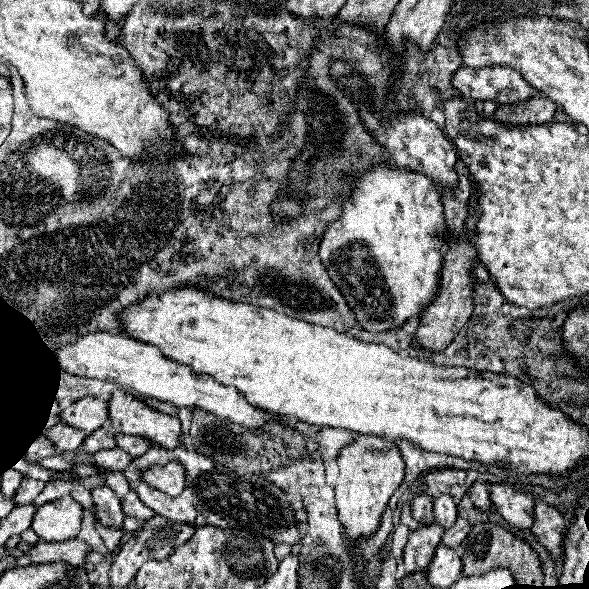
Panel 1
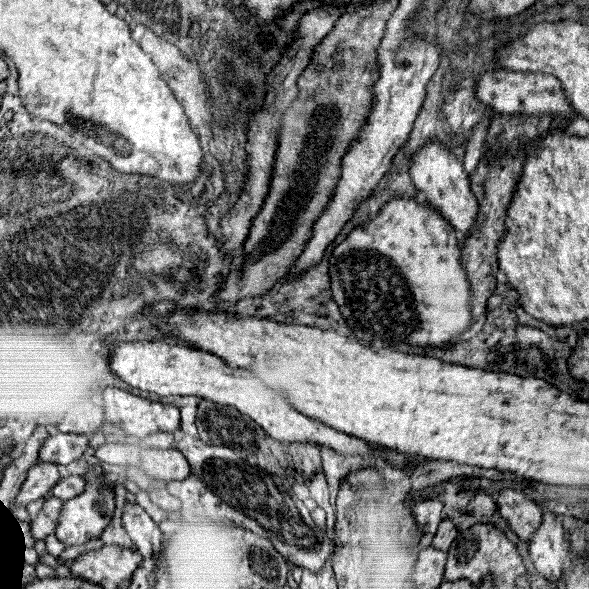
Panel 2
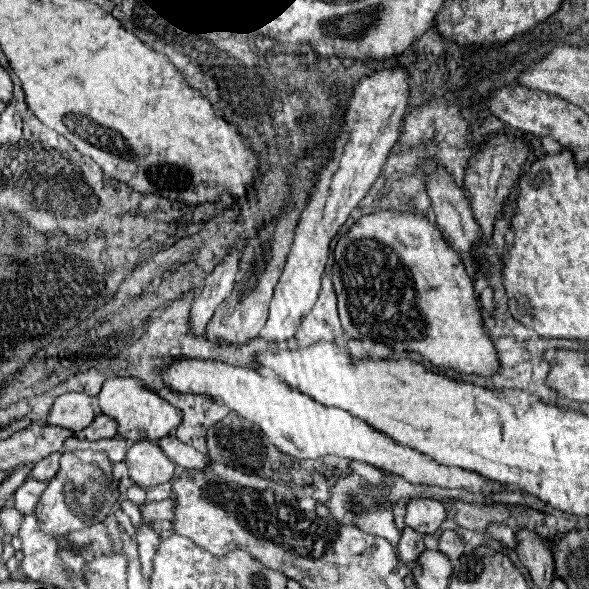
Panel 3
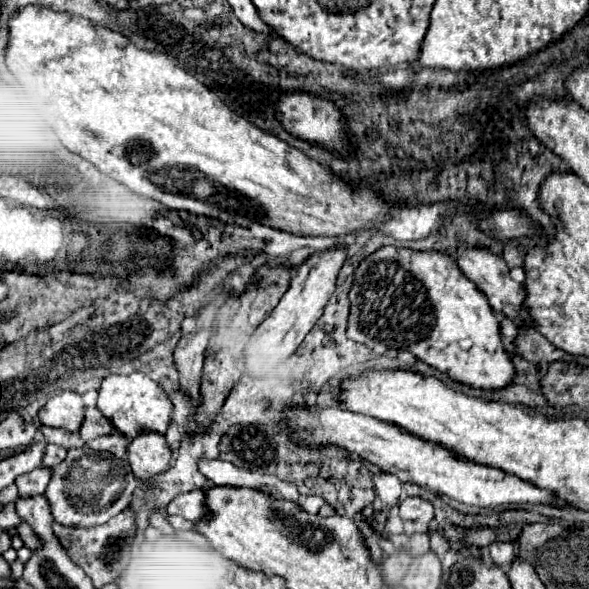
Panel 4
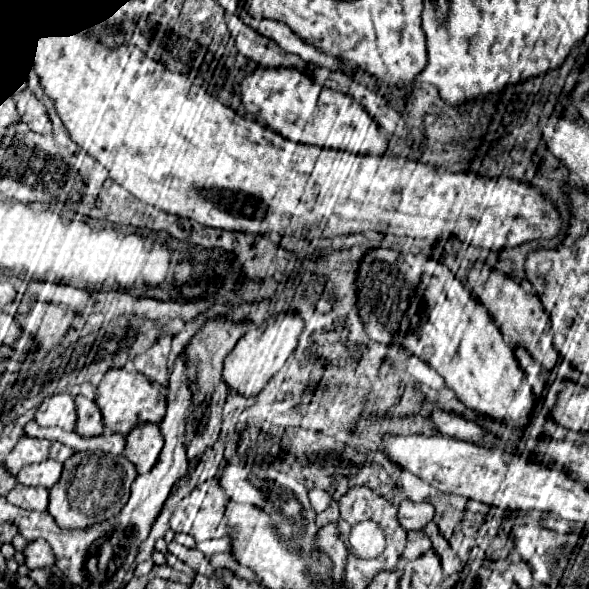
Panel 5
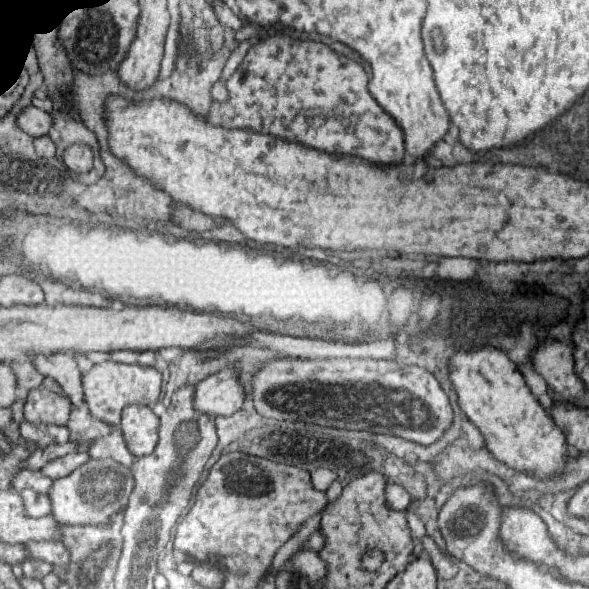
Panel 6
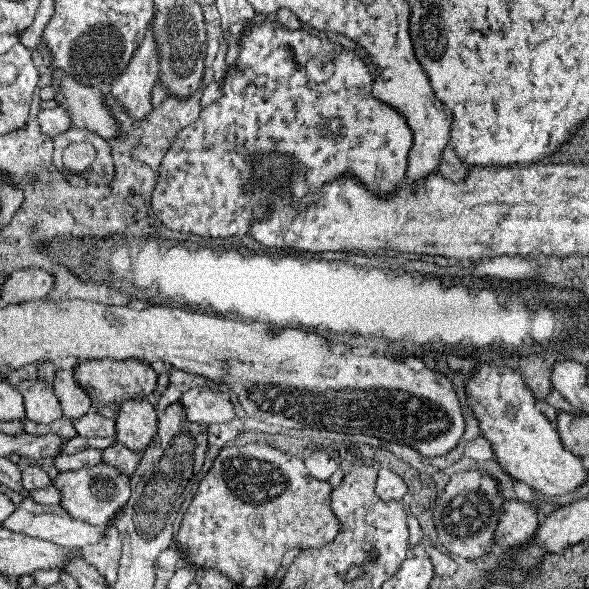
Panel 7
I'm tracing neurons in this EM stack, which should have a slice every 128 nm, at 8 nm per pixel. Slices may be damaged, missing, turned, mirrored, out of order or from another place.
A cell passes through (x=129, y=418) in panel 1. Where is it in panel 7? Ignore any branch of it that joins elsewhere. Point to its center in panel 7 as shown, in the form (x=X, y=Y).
(x=109, y=383)

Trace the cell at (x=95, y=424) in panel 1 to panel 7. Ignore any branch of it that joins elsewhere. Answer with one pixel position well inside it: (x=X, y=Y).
(x=42, y=405)

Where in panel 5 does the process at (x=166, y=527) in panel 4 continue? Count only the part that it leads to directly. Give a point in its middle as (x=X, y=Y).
(x=194, y=558)

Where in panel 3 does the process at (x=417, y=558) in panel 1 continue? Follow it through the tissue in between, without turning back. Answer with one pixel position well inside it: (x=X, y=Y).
(x=225, y=510)

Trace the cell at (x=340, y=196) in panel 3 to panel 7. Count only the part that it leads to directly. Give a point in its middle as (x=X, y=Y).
(x=206, y=407)

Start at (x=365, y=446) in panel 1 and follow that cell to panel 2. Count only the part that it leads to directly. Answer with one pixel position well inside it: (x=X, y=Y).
(x=356, y=543)

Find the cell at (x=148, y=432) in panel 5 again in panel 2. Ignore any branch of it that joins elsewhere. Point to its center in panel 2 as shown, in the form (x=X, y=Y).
(x=165, y=465)

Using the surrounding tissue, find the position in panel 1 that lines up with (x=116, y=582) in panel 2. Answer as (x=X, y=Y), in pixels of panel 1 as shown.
(x=93, y=582)

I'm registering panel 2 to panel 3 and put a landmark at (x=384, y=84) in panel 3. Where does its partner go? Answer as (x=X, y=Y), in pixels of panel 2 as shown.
(x=393, y=91)

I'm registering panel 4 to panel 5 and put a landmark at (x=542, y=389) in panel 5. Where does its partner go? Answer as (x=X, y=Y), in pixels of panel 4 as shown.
(x=539, y=384)

